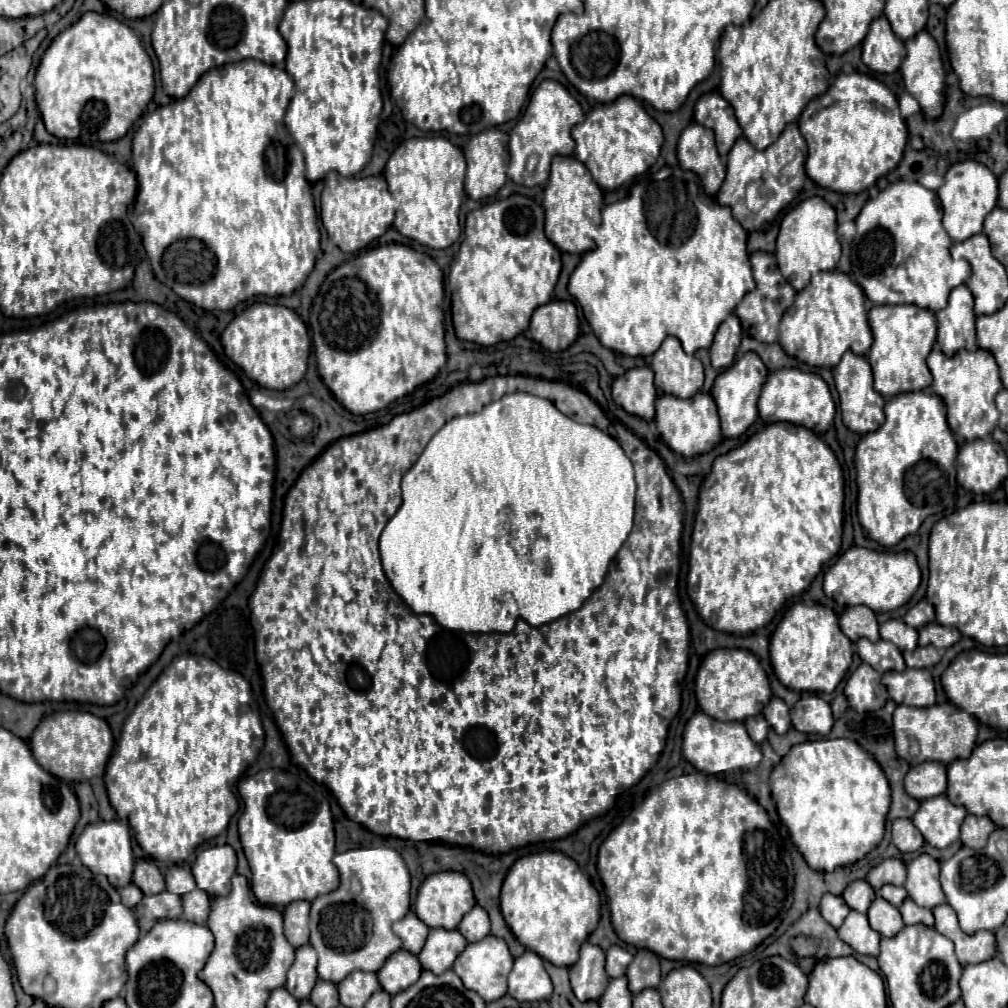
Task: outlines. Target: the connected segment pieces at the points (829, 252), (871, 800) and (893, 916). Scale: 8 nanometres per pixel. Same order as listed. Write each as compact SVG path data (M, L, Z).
M820 196L806 198L782 218L774 256L780 266L780 272L784 274L784 278L788 278L788 282L796 290L802 290L810 282L810 276L814 272L834 270L840 252L842 246L836 234L836 212L824 198Z
M826 738L796 744L782 758L780 766L782 768L774 768L770 776L772 798L776 802L780 820L790 832L790 838L814 870L832 872L838 866L854 864L878 846L884 836L884 822L890 808L890 784L874 756L868 754L856 740Z
M876 898L868 910L868 920L870 920L870 926L880 932L882 936L896 936L904 922L902 922L902 916L898 912L896 906L892 906L890 902L884 902L884 898Z

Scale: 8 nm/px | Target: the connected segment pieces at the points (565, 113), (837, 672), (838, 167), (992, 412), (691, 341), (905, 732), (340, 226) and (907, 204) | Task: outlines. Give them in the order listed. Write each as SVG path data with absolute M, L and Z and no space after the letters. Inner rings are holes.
M544 80L530 96L530 102L522 114L522 118L518 120L518 124L512 128L512 132L504 132L508 134L506 138L506 148L508 148L508 156L506 158L506 180L516 182L516 184L524 184L524 186L536 186L536 184L544 184L550 176L550 160L552 156L556 154L562 154L562 156L572 156L574 154L574 146L576 142L572 140L570 136L570 130L574 124L582 122L584 120L584 114L582 114L582 108L580 104L576 102L576 98L568 92L566 86L562 86L560 82L556 80Z
M798 602L778 622L772 634L770 658L778 680L786 688L798 692L832 692L852 664L852 642L840 630L838 616L830 608Z
M860 72L838 74L824 94L806 104L798 126L808 144L806 174L816 184L842 194L858 194L894 170L908 142L908 128L900 116L898 98L886 84Z
M938 346L928 356L928 368L934 376L932 392L938 394L946 404L948 424L954 434L974 440L986 438L998 424L998 410L994 396L1002 388L998 364L988 350L958 350L954 356L946 356Z
M664 166L658 174L640 178L624 200L602 208L600 240L594 250L582 254L580 264L568 280L568 292L582 306L584 318L602 346L610 350L626 356L652 356L666 336L676 336L684 350L694 354L700 348L710 348L720 322L734 312L748 290L756 288L746 240L748 232L732 218L730 208L708 198L696 174L680 170L680 166Z
M952 702L934 704L934 706L926 706L926 708L900 704L894 710L896 752L912 766L926 762L926 760L950 764L952 760L968 758L968 754L972 752L974 742L976 742L976 732L978 732L976 718L972 714L960 710Z
M328 174L328 178L324 180L320 216L330 240L342 252L356 252L368 246L378 236L382 236L388 230L388 226L392 226L396 208L398 208L398 202L396 198L392 198L388 184L382 176L344 178L344 176Z
M900 180L890 184L878 194L878 198L864 204L856 218L856 228L858 232L852 240L852 278L864 286L866 296L874 304L916 304L932 312L938 312L946 306L948 294L952 290L948 280L952 240L942 226L942 210L938 206L936 192L924 188L918 182Z

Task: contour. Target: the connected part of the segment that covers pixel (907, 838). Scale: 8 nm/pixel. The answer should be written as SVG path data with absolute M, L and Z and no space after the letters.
M896 818L892 822L892 842L902 852L916 852L922 848L924 838L910 818Z

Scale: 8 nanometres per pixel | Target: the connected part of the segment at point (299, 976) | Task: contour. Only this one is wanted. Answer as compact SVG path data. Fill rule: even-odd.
M312 944L296 948L296 960L288 970L286 980L286 990L296 1000L308 1000L308 994L312 992L312 986L318 980L316 966L318 966L318 954L316 950L312 950Z

